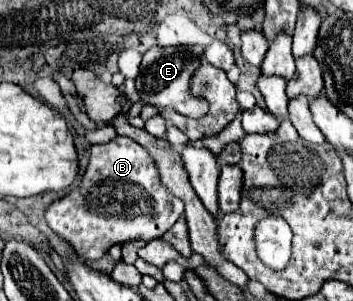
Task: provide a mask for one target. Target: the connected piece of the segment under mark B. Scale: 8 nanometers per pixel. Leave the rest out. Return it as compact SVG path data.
M115 137L109 143L93 145L89 165L81 183L53 201L45 219L81 259L97 261L113 245L127 241L159 239L181 217L183 203L161 187L155 163L149 153L129 137Z

